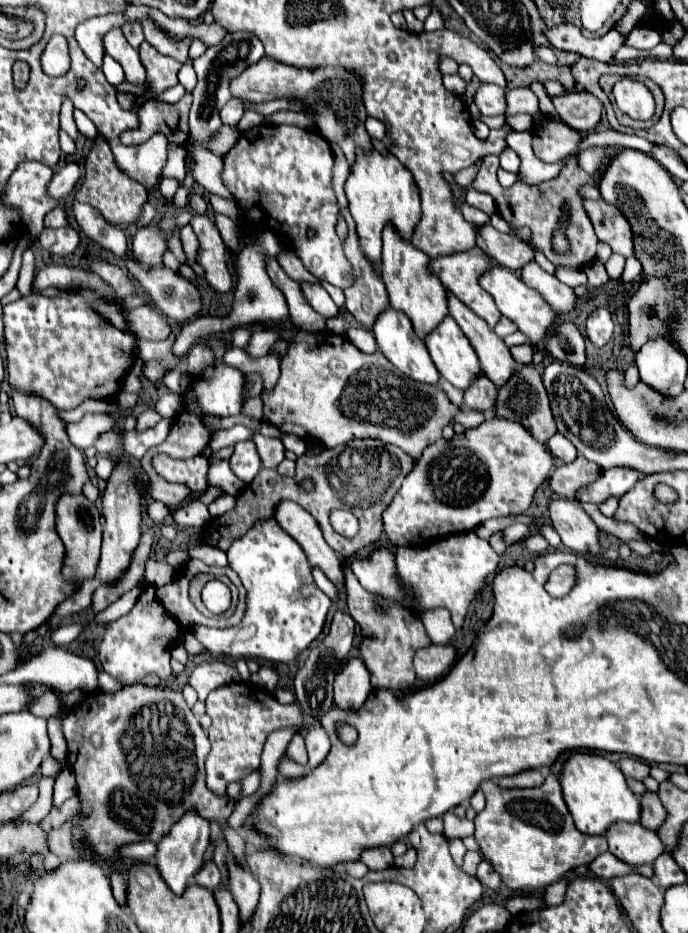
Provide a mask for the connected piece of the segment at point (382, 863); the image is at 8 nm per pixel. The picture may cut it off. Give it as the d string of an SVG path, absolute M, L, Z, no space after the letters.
M370 848L370 850L362 852L362 862L370 870L384 870L384 868L394 866L394 856L392 856L390 848Z

